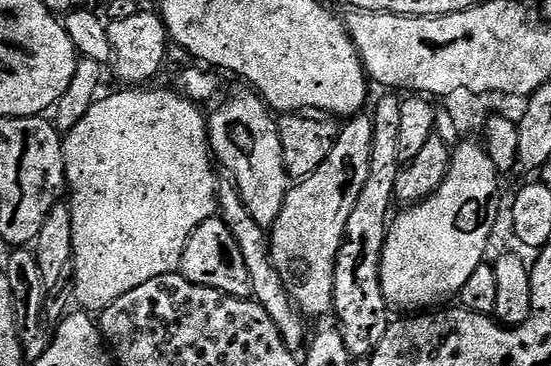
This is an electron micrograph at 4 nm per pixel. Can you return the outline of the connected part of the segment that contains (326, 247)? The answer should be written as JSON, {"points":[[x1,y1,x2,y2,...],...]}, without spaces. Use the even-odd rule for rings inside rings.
{"points":[[355,117,342,124,329,157,310,177,288,190,285,205,281,205,281,213,269,229,273,265,281,273,296,307,307,317,327,317,333,311,338,251,369,175,374,125,370,118,363,118]]}

